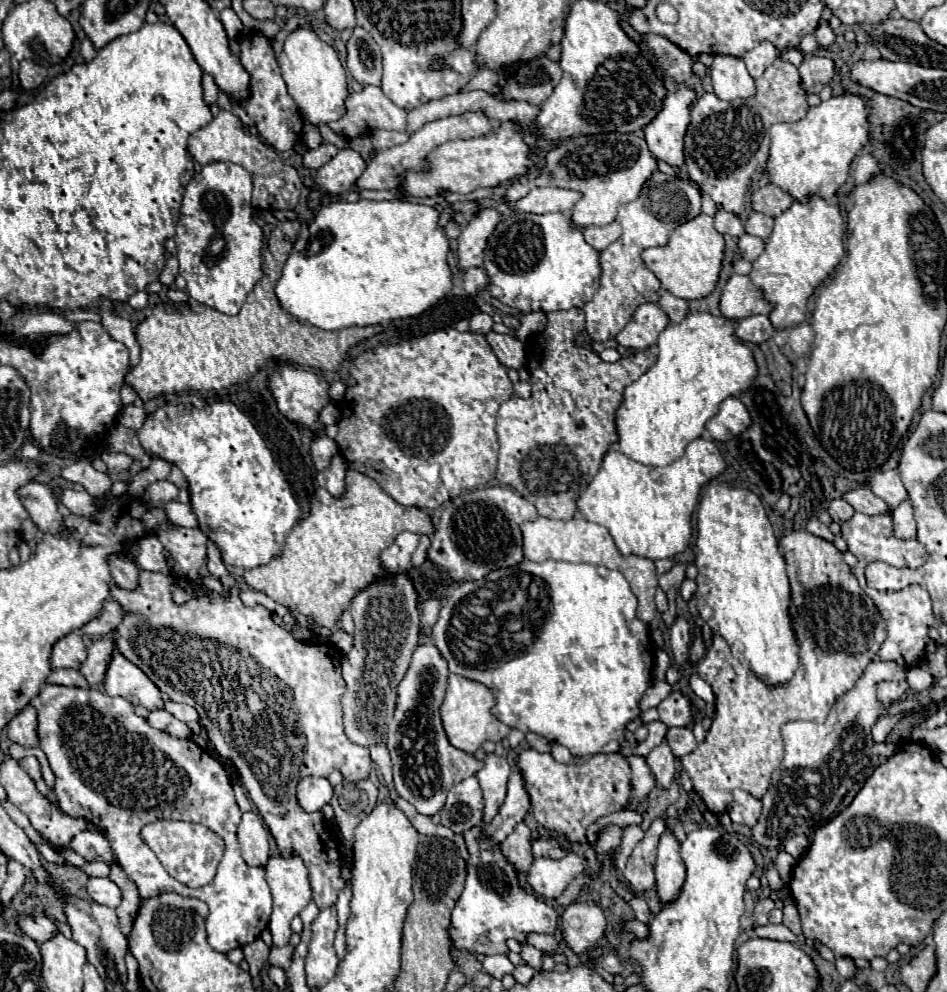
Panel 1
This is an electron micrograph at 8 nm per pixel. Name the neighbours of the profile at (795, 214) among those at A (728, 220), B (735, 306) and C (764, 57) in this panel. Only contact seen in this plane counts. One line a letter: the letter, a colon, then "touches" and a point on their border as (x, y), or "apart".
A: apart
B: touches (763, 292)
C: apart

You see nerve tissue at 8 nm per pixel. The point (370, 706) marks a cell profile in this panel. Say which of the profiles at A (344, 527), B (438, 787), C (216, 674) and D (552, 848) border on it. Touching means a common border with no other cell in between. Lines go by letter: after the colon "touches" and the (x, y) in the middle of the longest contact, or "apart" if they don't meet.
A: touches (391, 544)
B: touches (396, 693)
C: touches (342, 710)
D: apart

